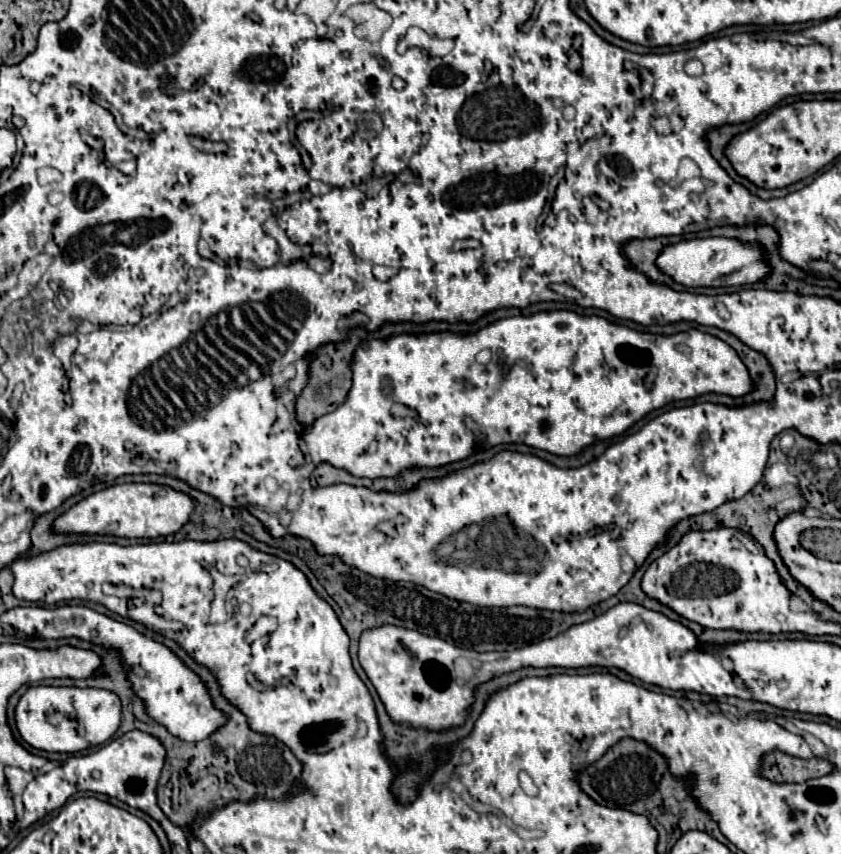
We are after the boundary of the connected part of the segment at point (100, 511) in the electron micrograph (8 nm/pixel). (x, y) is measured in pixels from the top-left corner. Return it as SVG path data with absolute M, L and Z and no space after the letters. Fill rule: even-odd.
M122 483L106 487L84 501L76 503L70 511L54 521L54 531L58 533L90 533L90 535L118 535L130 539L154 539L166 537L182 529L194 511L196 501L172 487L156 483Z

